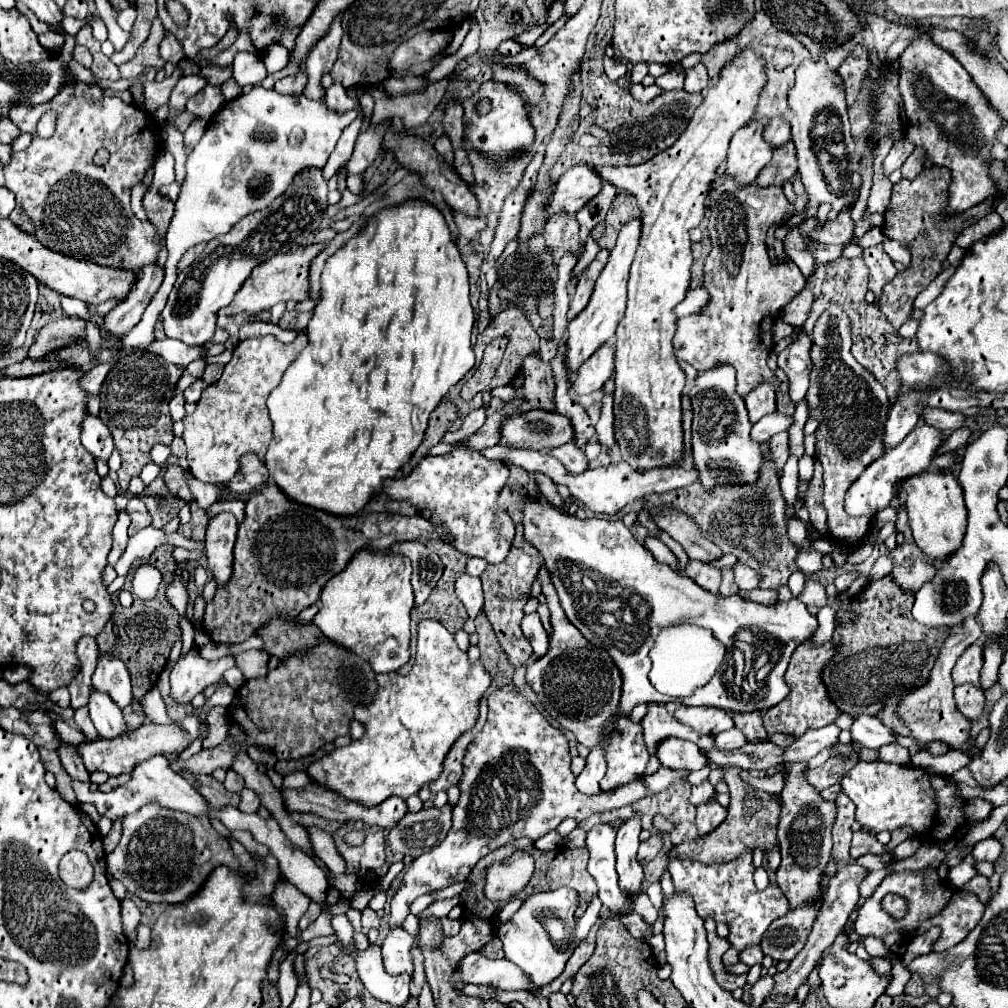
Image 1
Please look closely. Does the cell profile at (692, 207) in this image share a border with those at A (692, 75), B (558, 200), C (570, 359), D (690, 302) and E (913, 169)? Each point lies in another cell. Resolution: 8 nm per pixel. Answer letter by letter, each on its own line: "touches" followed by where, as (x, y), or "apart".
A: touches (707, 86)
B: touches (597, 174)
C: touches (628, 276)
D: touches (679, 302)
E: apart

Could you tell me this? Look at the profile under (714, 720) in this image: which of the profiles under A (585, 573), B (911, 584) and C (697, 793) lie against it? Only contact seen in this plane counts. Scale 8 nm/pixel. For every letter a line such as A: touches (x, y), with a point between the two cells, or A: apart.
A: touches (702, 704)
B: apart
C: apart

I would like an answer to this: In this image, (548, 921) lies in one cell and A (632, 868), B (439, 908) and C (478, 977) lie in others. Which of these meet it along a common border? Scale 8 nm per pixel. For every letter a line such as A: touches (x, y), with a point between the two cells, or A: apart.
A: apart
B: apart
C: touches (522, 971)

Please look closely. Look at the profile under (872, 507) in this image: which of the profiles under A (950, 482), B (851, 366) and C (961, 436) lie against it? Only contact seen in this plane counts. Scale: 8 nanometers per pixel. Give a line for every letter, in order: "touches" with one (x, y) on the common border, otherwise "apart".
A: touches (907, 478)
B: touches (851, 485)
C: touches (940, 445)

